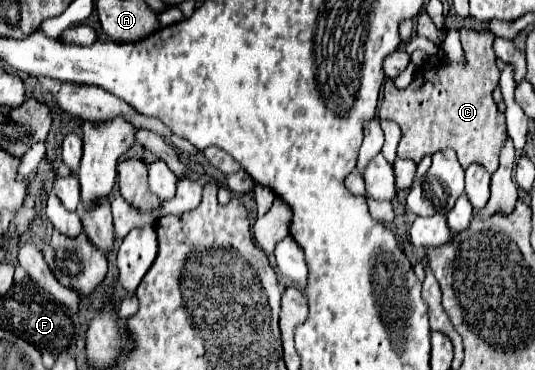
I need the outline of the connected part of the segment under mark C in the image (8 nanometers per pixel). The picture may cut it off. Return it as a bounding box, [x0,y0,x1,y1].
[378,29,508,175]

